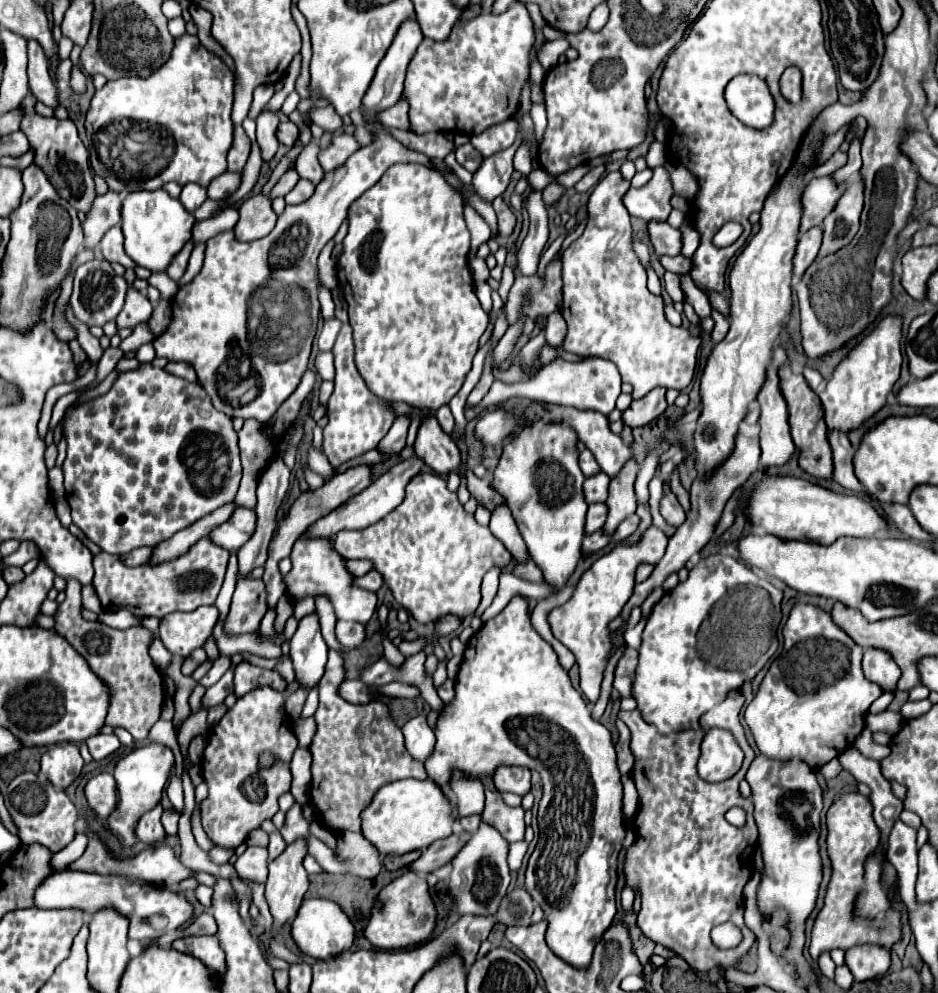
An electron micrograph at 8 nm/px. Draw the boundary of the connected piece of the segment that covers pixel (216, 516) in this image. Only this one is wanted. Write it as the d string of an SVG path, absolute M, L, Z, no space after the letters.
M230 502L230 504L224 504L220 506L216 512L200 518L200 522L194 522L192 526L186 526L184 530L176 532L172 538L160 542L154 550L154 556L150 560L150 564L156 564L156 562L166 562L166 560L174 560L178 556L182 556L188 546L192 546L194 542L198 542L200 538L208 536L218 524L226 522L230 518L230 514L236 510L236 502Z

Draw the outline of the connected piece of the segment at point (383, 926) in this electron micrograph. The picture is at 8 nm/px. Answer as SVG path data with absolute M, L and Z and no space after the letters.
M404 872L384 886L378 894L378 904L372 908L364 928L366 940L380 950L402 950L426 942L436 926L436 908L428 894L426 878L414 872Z

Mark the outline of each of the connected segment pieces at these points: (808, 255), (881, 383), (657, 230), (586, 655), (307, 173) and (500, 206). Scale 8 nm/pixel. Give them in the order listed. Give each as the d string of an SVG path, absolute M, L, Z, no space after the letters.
M814 226L812 230L808 230L806 234L800 236L798 248L796 248L796 254L794 254L794 274L798 278L814 262L820 246L822 246L822 226Z
M890 314L882 318L870 334L866 334L850 352L848 356L836 366L832 380L826 384L826 390L820 394L826 412L828 430L842 430L850 432L858 428L866 418L876 414L886 402L888 394L892 392L902 366L902 318Z
M650 222L650 242L658 256L678 256L682 252L682 232L668 222Z
M650 526L638 544L616 546L614 550L596 558L592 566L580 576L580 582L574 588L572 598L566 604L548 612L548 624L552 628L552 634L576 656L576 662L580 666L580 688L590 704L594 704L600 696L604 668L614 648L614 630L610 630L608 624L622 612L624 604L632 596L635 586L634 572L638 564L656 564L664 556L666 544L668 536L656 526Z
M312 140L302 152L300 152L300 156L298 156L298 160L296 160L296 172L300 174L300 178L306 178L306 180L310 180L314 186L316 184L320 184L320 180L324 178L324 170L322 170L322 166L318 164L318 144L316 144L318 140Z
M496 198L492 202L494 210L496 210L496 216L498 216L498 230L502 236L510 236L514 232L514 226L516 226L516 216L512 214L510 206L504 204L502 198Z

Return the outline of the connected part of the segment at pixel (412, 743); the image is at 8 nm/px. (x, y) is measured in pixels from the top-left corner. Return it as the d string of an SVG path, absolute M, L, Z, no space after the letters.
M418 714L410 722L406 722L402 732L404 732L406 748L408 748L410 756L424 762L432 754L434 742L436 742L434 730L426 722L426 714Z

